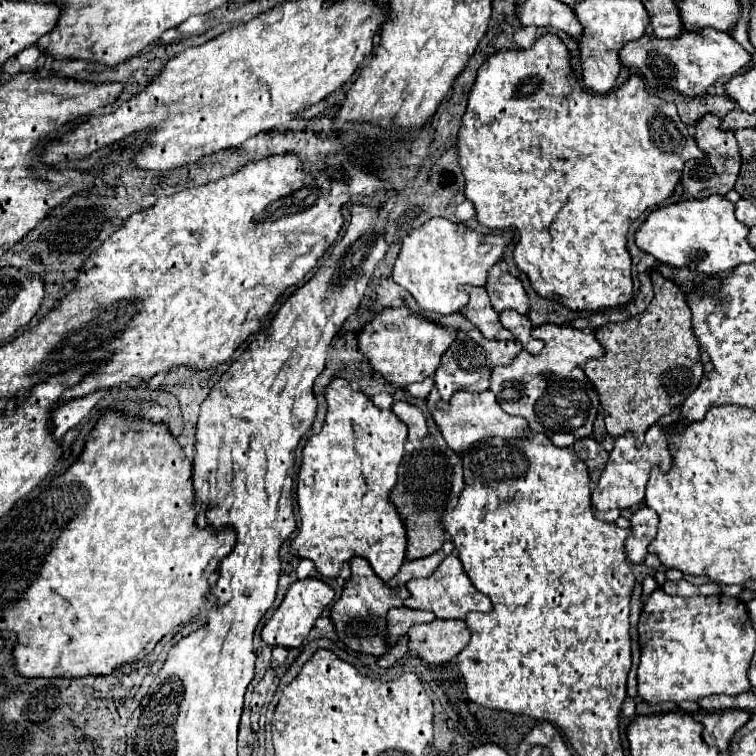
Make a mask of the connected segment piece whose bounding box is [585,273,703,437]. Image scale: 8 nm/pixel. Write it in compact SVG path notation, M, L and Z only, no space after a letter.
M651 273L655 299L647 307L645 313L635 315L623 323L607 323L597 331L597 339L605 349L601 359L591 359L585 365L585 373L589 381L595 385L601 405L605 409L605 425L611 437L621 437L625 431L645 433L653 423L657 423L663 415L673 411L673 401L685 401L703 377L703 363L699 357L699 341L693 335L691 327L691 309L685 301L683 291L671 281L663 279L659 273Z

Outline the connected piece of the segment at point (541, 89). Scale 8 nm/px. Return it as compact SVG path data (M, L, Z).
M547 33L535 41L531 49L509 49L499 51L489 57L479 67L477 81L469 95L469 105L463 115L463 125L459 129L459 163L465 173L465 197L475 205L477 219L483 227L489 229L505 230L510 227L519 229L519 243L515 247L515 263L521 271L525 271L531 279L533 289L547 299L555 299L561 305L565 305L571 311L577 313L595 313L605 309L623 307L633 301L633 279L631 279L631 255L627 251L627 231L635 219L639 219L647 209L663 205L669 197L675 195L675 189L679 185L681 171L687 161L697 159L699 149L695 143L693 133L689 127L679 119L679 113L673 103L665 103L663 99L651 95L645 89L645 83L639 75L631 75L625 81L625 87L619 87L615 93L591 93L585 91L579 85L579 79L569 63L569 53L565 43L553 35Z

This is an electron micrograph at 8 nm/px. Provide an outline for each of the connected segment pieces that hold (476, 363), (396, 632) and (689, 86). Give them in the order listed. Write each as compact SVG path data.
M479 329L459 331L457 339L445 351L439 371L433 377L441 399L447 401L447 399L451 399L451 395L455 391L461 391L461 389L471 391L471 393L487 391L489 381L491 381L491 367L511 363L511 359L515 359L515 355L519 355L519 351L523 351L523 345L519 341L489 341L483 337L483 333Z
M397 607L391 609L387 615L389 621L389 639L391 643L397 643L399 637L403 637L413 625L417 623L431 623L435 615L431 611L421 611L421 609L409 609L409 607Z
M705 29L699 33L685 31L677 39L659 39L647 33L641 39L627 43L619 51L619 57L625 67L639 69L649 87L673 89L685 97L705 95L717 79L733 77L751 63L751 53L747 53L729 33L715 29Z

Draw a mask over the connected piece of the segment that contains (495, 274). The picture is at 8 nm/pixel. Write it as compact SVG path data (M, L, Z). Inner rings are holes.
M495 265L489 271L485 291L489 293L491 305L495 311L505 311L505 309L515 309L521 315L527 315L529 311L529 297L523 289L523 283L513 277L509 271L503 271L499 265Z

